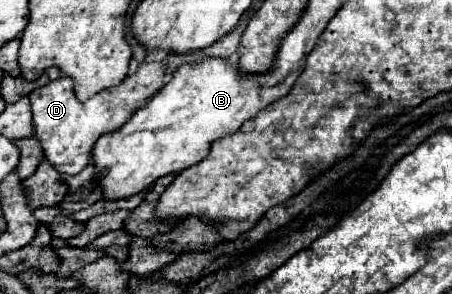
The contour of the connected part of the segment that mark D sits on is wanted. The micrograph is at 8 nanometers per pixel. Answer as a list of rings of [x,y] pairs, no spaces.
[[[142,61],[134,75],[128,75],[120,85],[104,89],[90,97],[88,101],[80,101],[74,95],[74,79],[60,77],[50,81],[44,87],[38,87],[30,93],[30,105],[34,115],[34,135],[38,137],[44,157],[60,171],[76,175],[88,163],[92,155],[92,147],[100,135],[118,129],[126,119],[138,109],[146,99],[164,85],[166,81],[166,63],[164,61]]]

